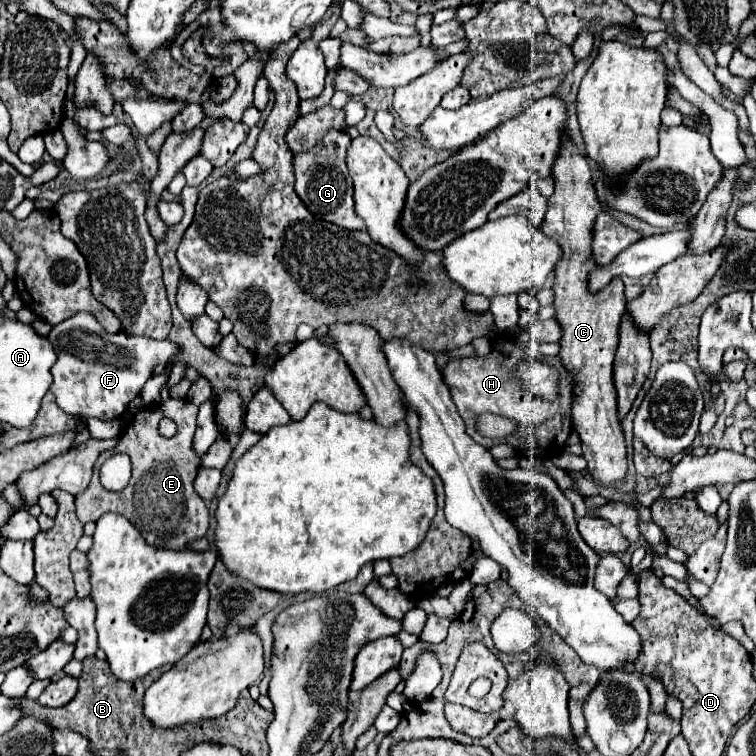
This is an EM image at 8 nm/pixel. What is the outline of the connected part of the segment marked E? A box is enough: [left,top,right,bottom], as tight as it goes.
[75,398,209,550]

